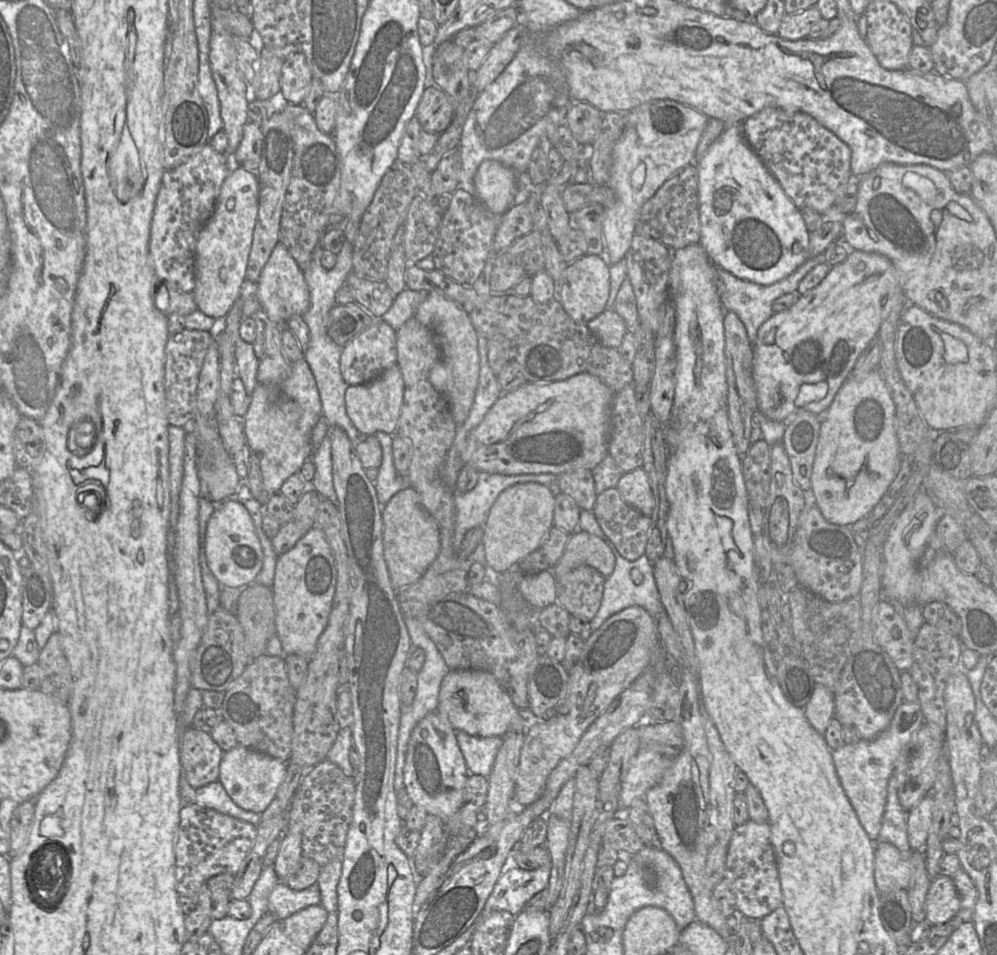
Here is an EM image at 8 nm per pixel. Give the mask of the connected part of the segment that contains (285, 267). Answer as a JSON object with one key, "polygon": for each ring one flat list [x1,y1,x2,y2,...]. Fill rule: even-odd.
{"polygon":[[280,242,274,247,256,282,256,297,263,317,280,325,286,325,294,315,302,316,309,308,310,294,303,272]]}

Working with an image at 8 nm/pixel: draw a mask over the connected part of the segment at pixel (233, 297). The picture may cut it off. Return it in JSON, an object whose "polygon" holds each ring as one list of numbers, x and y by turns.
{"polygon":[[236,166,224,180,215,210,198,235,195,252,194,300,198,310,213,318,225,318,240,297,256,225,259,182,255,173]]}

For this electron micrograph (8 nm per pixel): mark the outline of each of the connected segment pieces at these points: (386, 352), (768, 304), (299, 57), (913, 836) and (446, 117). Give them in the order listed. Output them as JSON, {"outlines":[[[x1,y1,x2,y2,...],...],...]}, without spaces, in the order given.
{"outlines":[[[377,319,342,349,340,370,349,386,366,384,397,363,397,332,382,319]],[[823,253,816,256,810,256,792,274,772,285,760,285,742,280,725,269,716,266,718,273,717,287,722,306,726,311,732,311,740,318,746,328,750,342,754,344,760,326,774,314,772,308,774,301,785,294,797,292,801,280,815,266,823,262,825,262]],[[294,53,284,60,280,93,289,104,301,105,312,80,313,76,305,56,302,53]],[[931,793,908,812,907,835,911,850,922,850,925,847,932,824,934,800]],[[428,84,417,107,415,117,422,130,440,135,450,125,455,111,449,96,437,86]]]}

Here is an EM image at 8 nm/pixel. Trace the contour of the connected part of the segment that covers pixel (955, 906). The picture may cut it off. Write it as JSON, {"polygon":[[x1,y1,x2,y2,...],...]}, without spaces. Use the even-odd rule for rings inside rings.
{"polygon":[[937,876,930,883,926,899,926,921,931,925,944,924,960,909,960,899,952,878]]}

